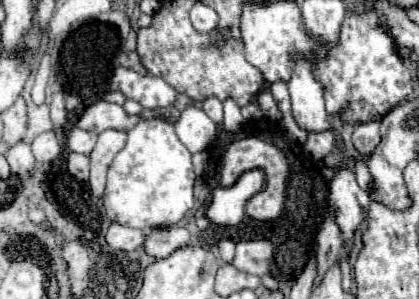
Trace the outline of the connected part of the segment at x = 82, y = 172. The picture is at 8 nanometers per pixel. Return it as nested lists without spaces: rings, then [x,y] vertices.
[[[67,153],[67,171],[77,181],[87,181],[89,179],[89,157],[79,155],[79,153]]]

